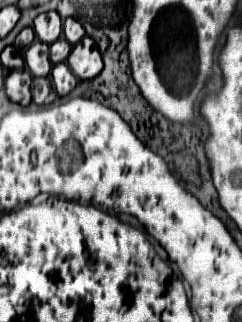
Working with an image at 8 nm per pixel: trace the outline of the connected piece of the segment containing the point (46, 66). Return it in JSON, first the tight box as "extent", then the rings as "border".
{"extent":[26,39,52,77],"border":[[[34,39],[26,51],[26,65],[34,77],[46,77],[52,71],[52,63],[48,59],[48,45],[40,39]]]}

